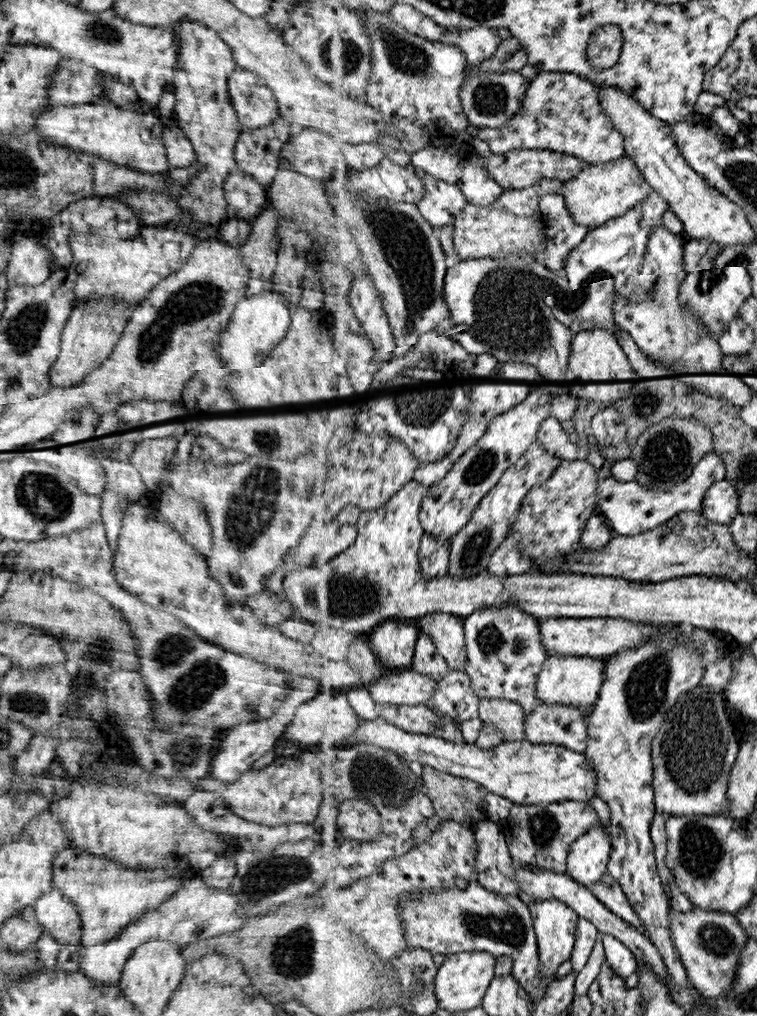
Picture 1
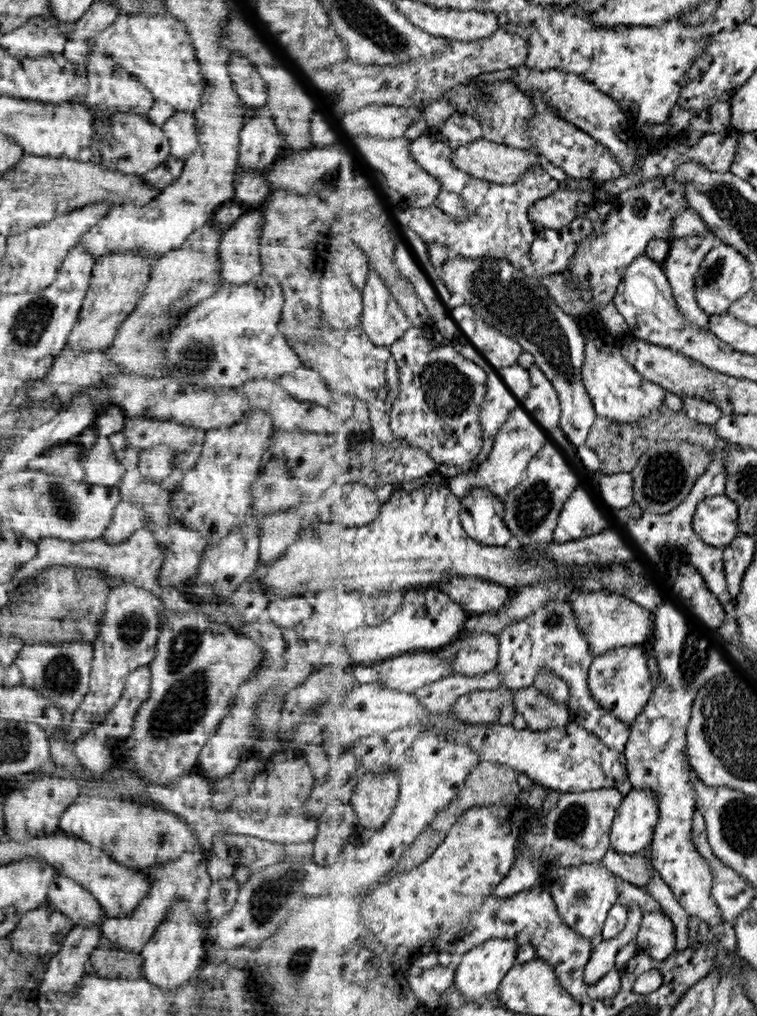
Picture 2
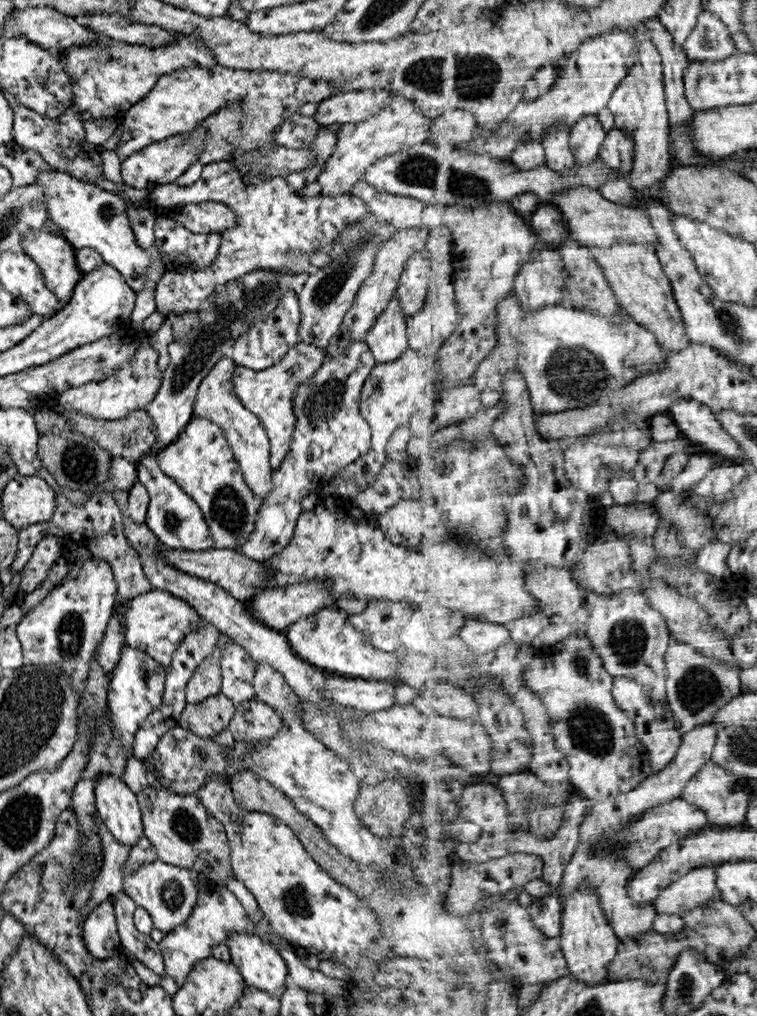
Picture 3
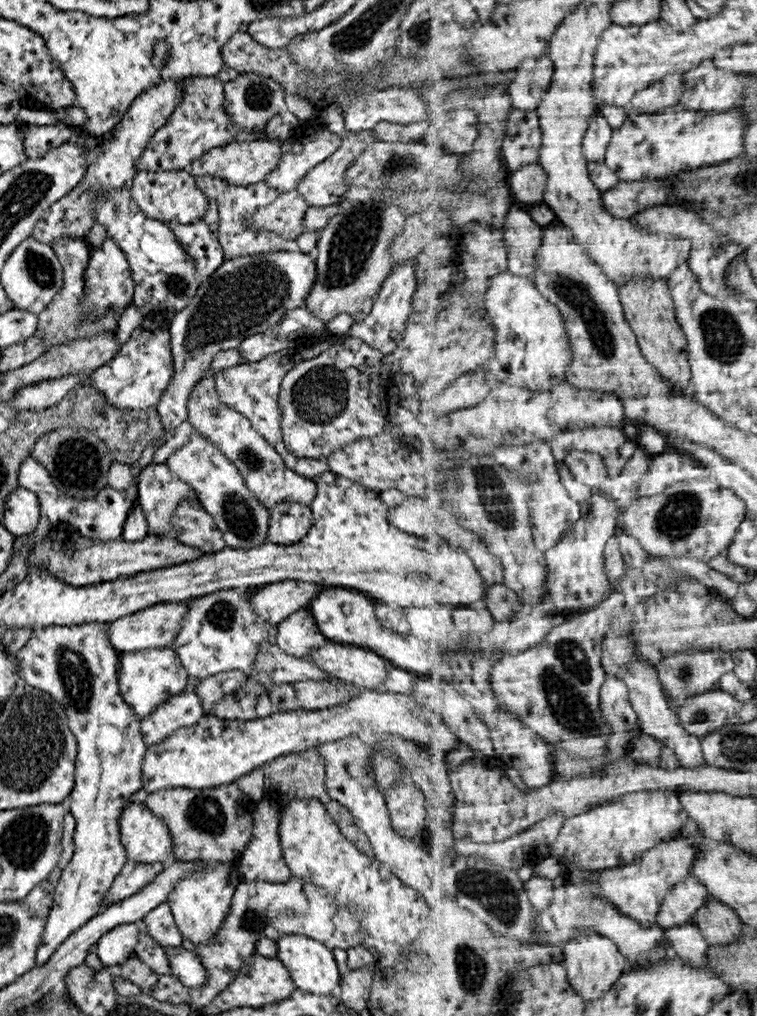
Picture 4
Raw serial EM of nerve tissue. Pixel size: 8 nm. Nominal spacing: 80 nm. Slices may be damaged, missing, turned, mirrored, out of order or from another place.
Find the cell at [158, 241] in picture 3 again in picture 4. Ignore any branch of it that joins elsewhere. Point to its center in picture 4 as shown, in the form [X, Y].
[200, 242]

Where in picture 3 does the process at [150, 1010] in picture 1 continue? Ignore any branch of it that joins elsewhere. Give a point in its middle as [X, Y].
[586, 938]

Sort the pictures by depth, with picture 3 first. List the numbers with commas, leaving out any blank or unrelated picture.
3, 2, 4, 1

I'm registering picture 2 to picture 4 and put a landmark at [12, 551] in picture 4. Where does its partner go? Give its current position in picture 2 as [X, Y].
[720, 562]

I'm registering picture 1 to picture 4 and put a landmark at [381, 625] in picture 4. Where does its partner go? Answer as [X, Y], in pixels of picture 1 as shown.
[367, 650]

